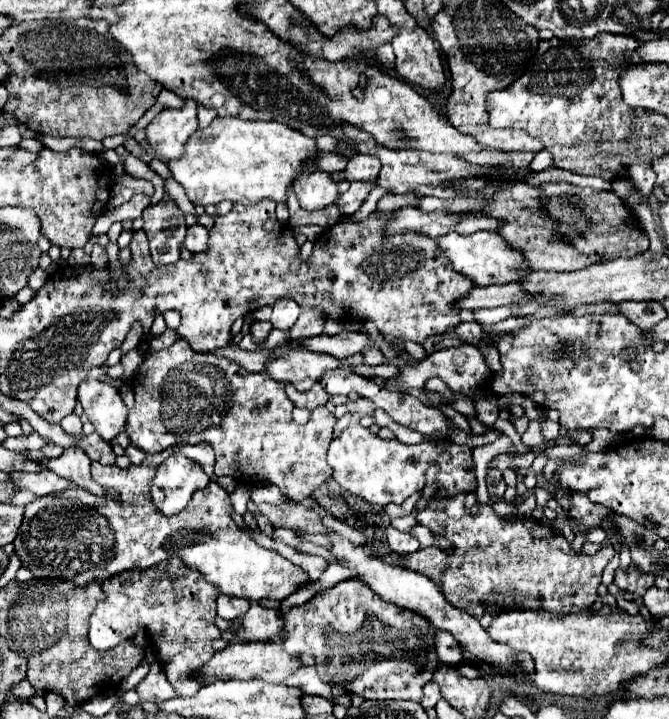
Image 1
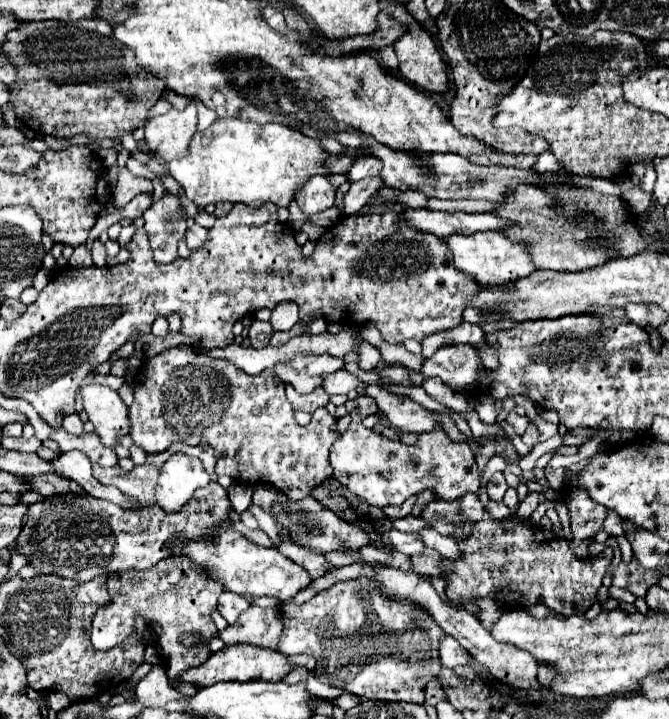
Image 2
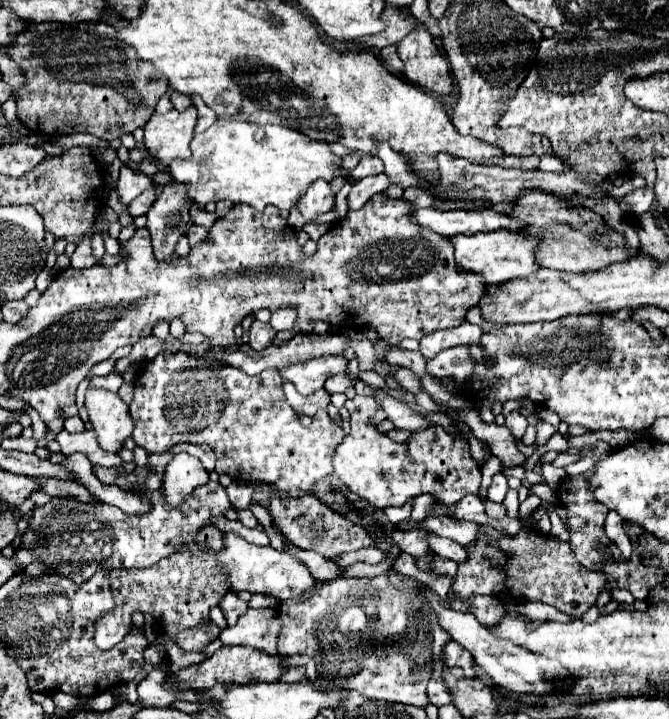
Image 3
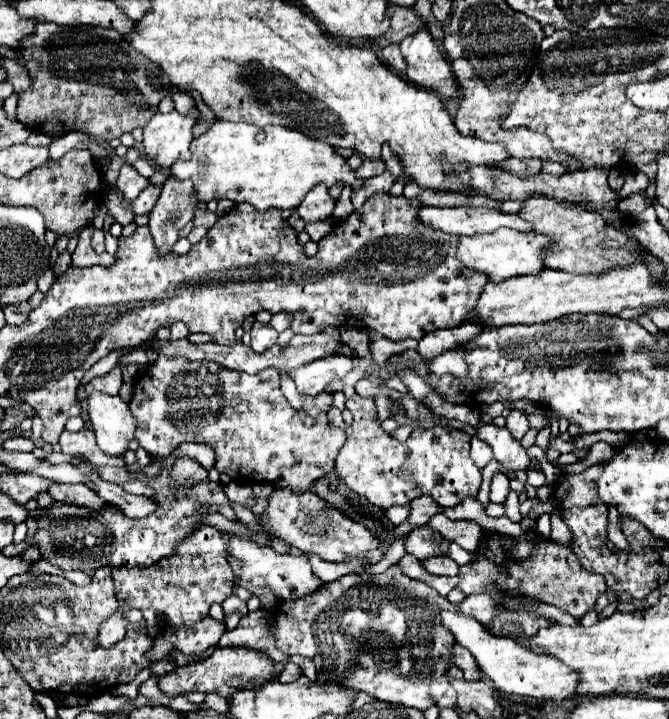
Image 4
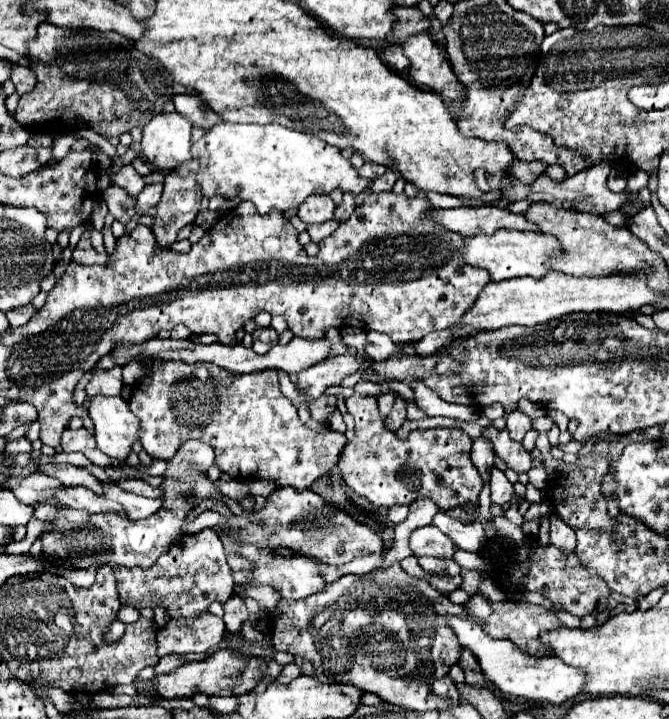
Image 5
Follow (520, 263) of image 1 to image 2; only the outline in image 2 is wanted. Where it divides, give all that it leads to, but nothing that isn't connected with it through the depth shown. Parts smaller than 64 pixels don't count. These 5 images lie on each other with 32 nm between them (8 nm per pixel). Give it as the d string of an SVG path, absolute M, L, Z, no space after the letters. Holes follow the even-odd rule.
M502 230L498 232L476 232L470 236L462 234L452 234L444 238L448 248L452 250L454 256L454 266L458 270L464 270L466 274L476 276L476 280L482 286L504 286L512 280L520 280L536 270L530 254L528 254L528 244L524 242L514 242L510 240Z

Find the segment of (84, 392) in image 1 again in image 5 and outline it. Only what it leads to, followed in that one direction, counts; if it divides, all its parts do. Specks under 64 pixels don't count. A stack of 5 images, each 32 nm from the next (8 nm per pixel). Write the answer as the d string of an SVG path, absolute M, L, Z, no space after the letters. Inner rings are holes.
M94 396L88 412L96 426L98 448L108 458L126 462L140 432L140 420L130 412L128 402L122 396Z

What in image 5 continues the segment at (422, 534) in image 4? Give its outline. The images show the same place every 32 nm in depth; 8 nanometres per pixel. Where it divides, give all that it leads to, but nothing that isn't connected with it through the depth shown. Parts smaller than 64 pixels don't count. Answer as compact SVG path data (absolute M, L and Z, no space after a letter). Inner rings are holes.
M434 524L414 530L410 538L410 548L418 556L432 556L442 560L452 560L456 552L456 544L446 534L442 534Z

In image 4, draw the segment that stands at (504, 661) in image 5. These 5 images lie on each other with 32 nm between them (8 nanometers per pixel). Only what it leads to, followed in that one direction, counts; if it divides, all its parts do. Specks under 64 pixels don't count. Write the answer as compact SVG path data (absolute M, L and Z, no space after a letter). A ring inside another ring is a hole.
M442 612L442 620L444 626L456 636L456 642L472 652L482 674L486 674L486 678L490 678L500 692L528 696L536 700L554 700L554 702L572 698L576 694L576 688L580 684L580 674L562 664L560 660L544 654L534 654L516 644L512 638L496 638L476 618L470 618L466 614Z

